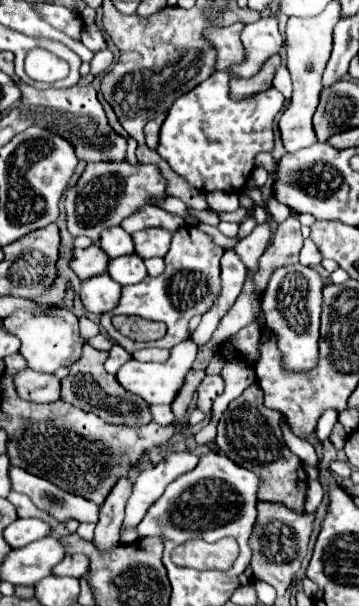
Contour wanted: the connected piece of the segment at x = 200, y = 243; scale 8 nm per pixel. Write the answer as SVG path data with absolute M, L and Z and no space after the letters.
M184 225L182 229L174 231L170 251L164 257L164 261L166 261L164 273L158 275L158 277L146 275L140 283L122 287L122 297L120 297L118 307L104 313L102 319L100 319L100 325L106 329L110 339L114 343L118 343L120 347L132 347L134 345L134 349L128 351L128 353L134 353L142 345L138 345L138 343L130 341L128 337L120 335L110 323L112 315L122 313L122 315L138 315L138 317L152 319L152 321L164 321L168 325L166 339L150 341L148 345L152 345L152 347L172 349L174 345L190 339L190 331L188 331L190 317L206 313L208 307L212 305L212 301L220 293L220 257L222 257L222 253L224 253L224 249L214 245L212 239L206 233L198 231L194 225Z

